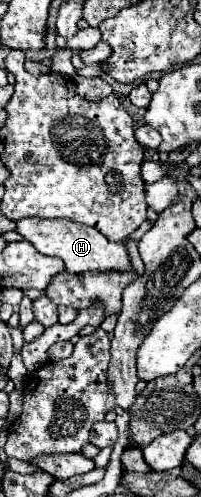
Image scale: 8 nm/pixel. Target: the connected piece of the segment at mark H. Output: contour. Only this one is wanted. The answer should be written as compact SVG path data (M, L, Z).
M28 217L16 221L16 233L20 233L28 243L34 245L34 249L48 257L60 257L64 261L64 267L68 273L84 273L84 271L122 271L130 269L130 257L126 251L126 241L114 243L108 241L98 229L80 225L68 219L40 219L40 217Z

